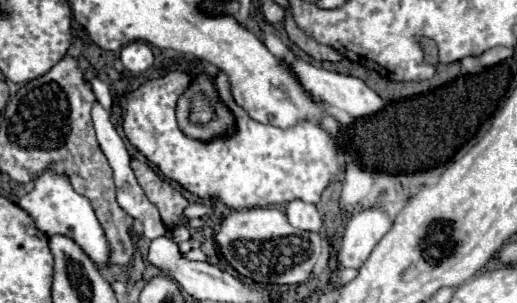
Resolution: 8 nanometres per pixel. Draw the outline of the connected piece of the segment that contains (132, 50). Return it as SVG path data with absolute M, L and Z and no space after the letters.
M132 42L132 44L122 48L120 60L122 60L122 64L124 64L124 68L128 72L142 74L142 72L146 72L154 64L154 54L152 54L148 44L144 44L144 42Z

